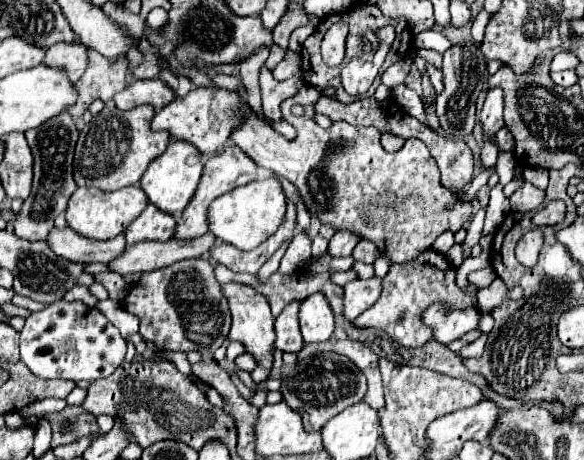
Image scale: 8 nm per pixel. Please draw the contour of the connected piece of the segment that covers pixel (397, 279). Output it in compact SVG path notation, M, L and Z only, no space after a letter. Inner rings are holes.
M429 249L423 251L417 259L411 259L409 263L393 265L387 277L383 279L383 291L381 297L371 305L367 311L363 311L353 325L359 329L381 329L385 331L395 343L403 347L421 347L429 341L429 327L425 327L417 315L433 301L445 301L453 307L467 307L475 305L477 301L477 287L469 285L469 291L461 291L455 283L455 267L447 261L445 255ZM403 315L403 319L399 319Z

